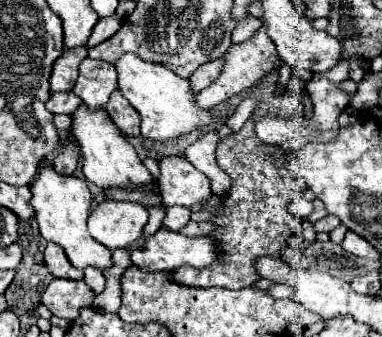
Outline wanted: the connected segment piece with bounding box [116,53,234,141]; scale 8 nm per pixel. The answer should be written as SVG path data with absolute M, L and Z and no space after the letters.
M132 53L122 55L118 59L116 71L118 71L118 89L130 101L130 105L140 113L142 117L140 131L142 131L142 137L146 139L170 141L170 139L190 135L192 131L198 131L202 127L214 129L212 125L224 125L228 115L234 113L224 107L222 109L200 109L196 103L196 91L192 89L188 79L174 75L164 65L142 61L140 57Z

